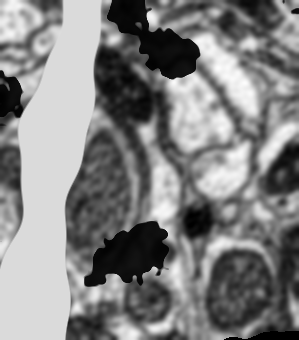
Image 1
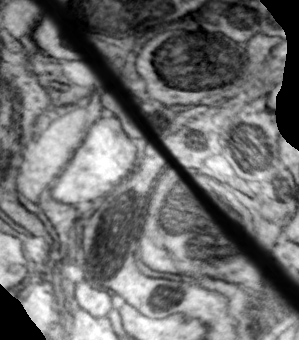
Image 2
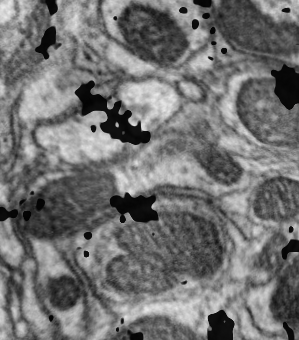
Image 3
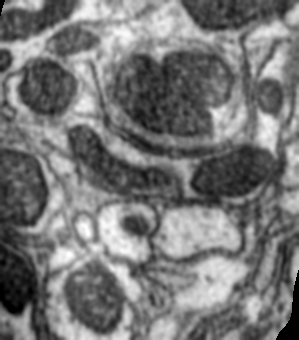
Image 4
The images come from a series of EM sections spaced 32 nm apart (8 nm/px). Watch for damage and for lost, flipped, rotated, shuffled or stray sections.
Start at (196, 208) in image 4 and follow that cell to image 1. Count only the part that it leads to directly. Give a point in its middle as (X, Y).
(197, 120)

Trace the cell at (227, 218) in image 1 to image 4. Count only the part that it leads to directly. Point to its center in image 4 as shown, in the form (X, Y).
(84, 225)

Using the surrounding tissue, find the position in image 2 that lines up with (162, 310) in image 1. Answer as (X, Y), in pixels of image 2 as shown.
(250, 130)

